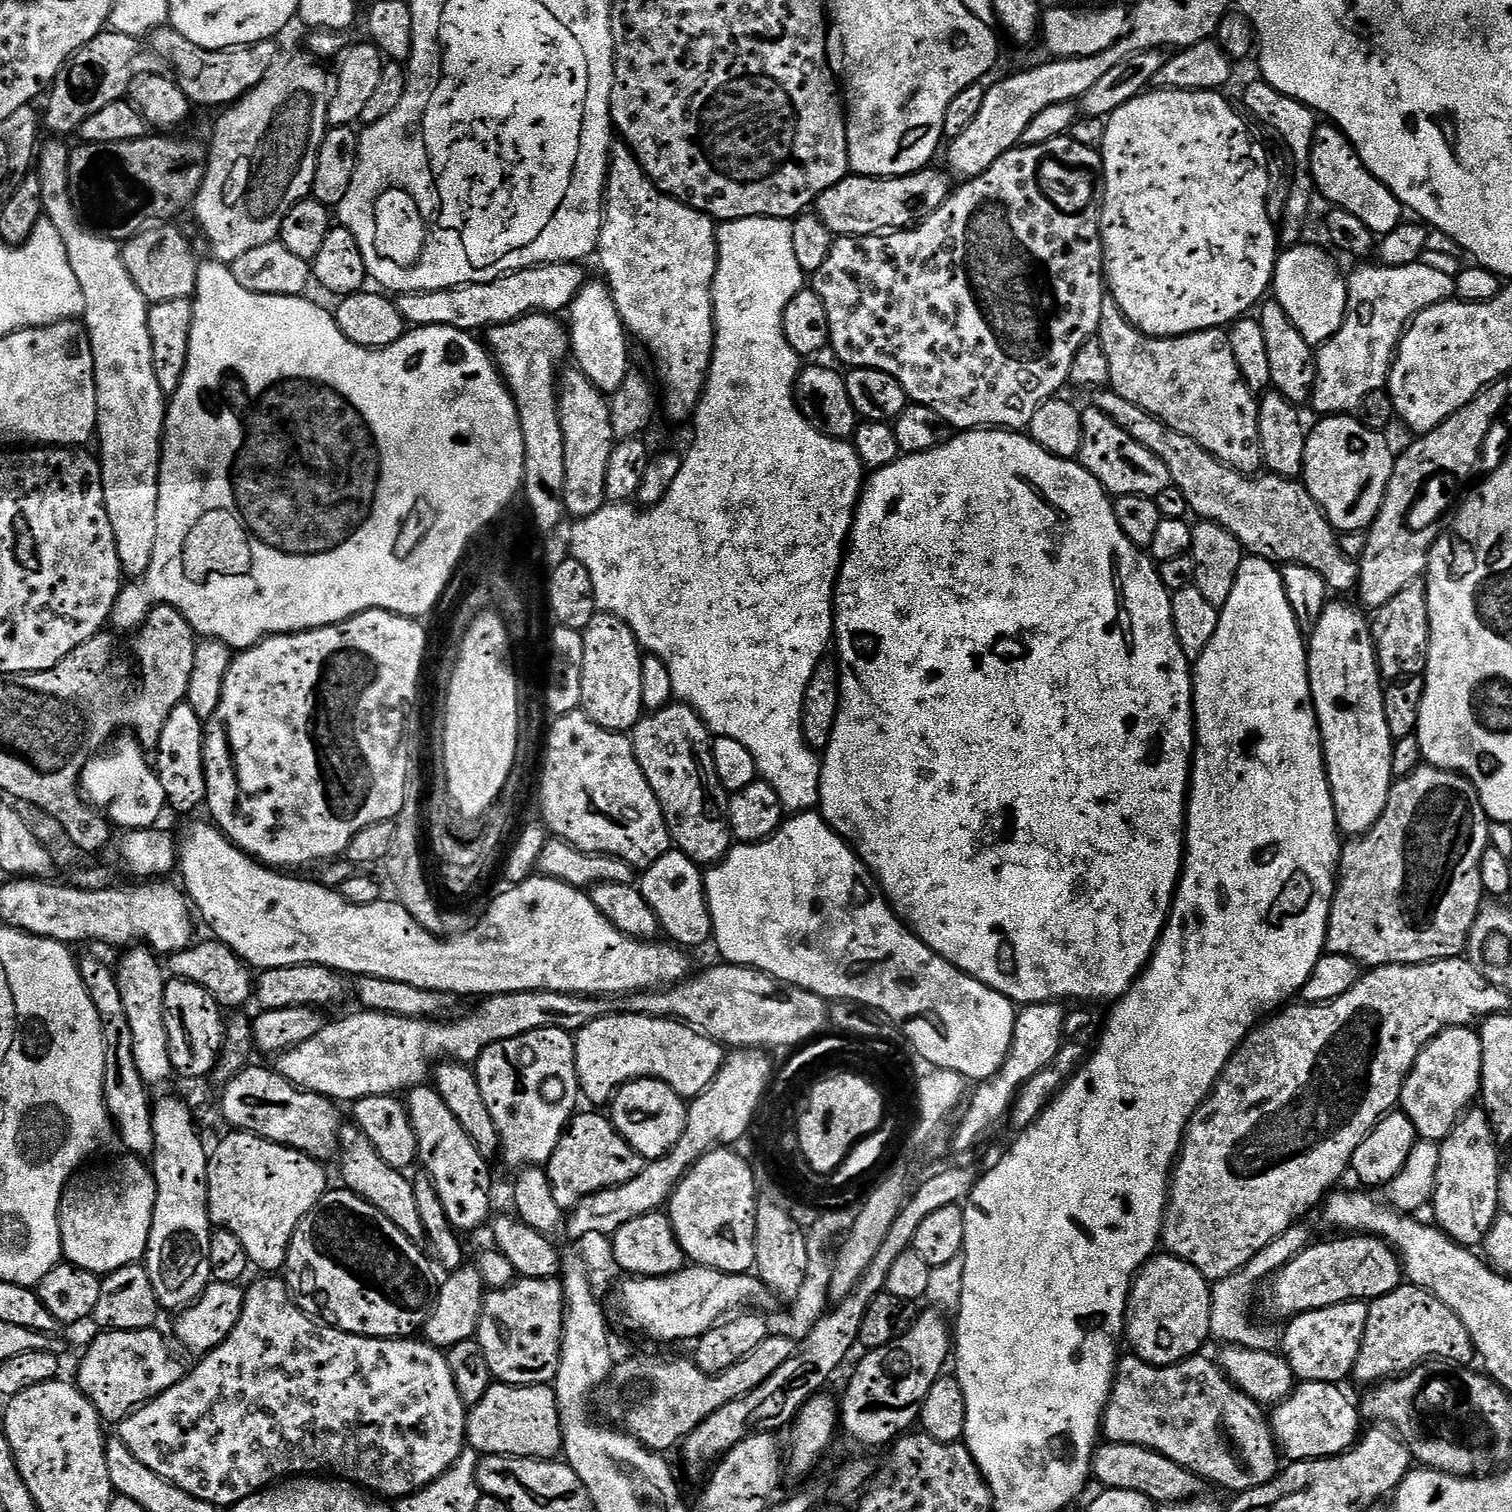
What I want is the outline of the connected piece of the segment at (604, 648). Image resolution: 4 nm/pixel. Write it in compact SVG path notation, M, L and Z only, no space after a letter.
M597 611L594 618L590 618L590 626L586 626L582 633L582 698L579 711L611 732L631 733L632 728L640 717L645 715L646 709L642 702L642 662L644 656L640 643L634 638L630 626L622 622L609 612Z

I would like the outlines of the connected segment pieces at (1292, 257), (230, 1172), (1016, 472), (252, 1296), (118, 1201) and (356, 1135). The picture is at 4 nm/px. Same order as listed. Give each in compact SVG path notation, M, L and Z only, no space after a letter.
M1293 243L1277 255L1270 292L1282 310L1286 310L1298 334L1302 334L1308 344L1319 346L1338 334L1343 324L1347 314L1349 281L1340 273L1337 257L1327 247L1304 243Z
M229 1131L229 1136L210 1152L208 1161L208 1213L217 1229L234 1234L246 1249L249 1261L261 1268L261 1273L276 1274L288 1262L288 1247L302 1218L329 1191L325 1165L304 1152L263 1140L252 1132Z
M973 428L960 430L945 444L925 452L910 452L894 462L875 469L865 479L864 490L856 517L852 520L852 535L846 545L844 562L840 565L840 577L836 580L834 601L834 652L840 669L840 709L830 734L830 742L822 750L820 766L820 802L818 811L824 821L841 838L851 844L860 861L867 866L876 883L880 885L885 900L892 905L893 912L911 928L922 943L934 950L943 960L949 960L978 982L998 990L1017 1006L1047 1002L1084 1002L1080 1000L1115 1001L1143 971L1152 957L1164 925L1168 923L1168 911L1172 909L1172 898L1180 882L1180 869L1184 862L1184 830L1188 807L1188 786L1192 771L1192 749L1194 747L1194 717L1192 714L1193 665L1186 658L1178 642L1178 634L1172 621L1172 593L1162 582L1160 569L1151 555L1140 548L1118 526L1114 518L1113 501L1109 493L1090 474L1084 465L1075 459L1063 460L1038 446L1031 435L1020 430L1003 428Z
M260 1278L252 1285L247 1285L244 1294L242 1314L238 1326L217 1348L203 1357L196 1369L189 1371L184 1379L178 1381L161 1396L155 1396L146 1404L141 1404L135 1412L119 1421L119 1440L124 1443L154 1474L166 1478L174 1486L186 1490L194 1498L202 1498L217 1506L231 1506L242 1498L252 1496L293 1474L331 1474L333 1477L349 1481L380 1498L403 1498L420 1492L427 1484L432 1484L446 1470L456 1464L466 1447L468 1417L466 1405L458 1398L458 1386L454 1386L454 1374L450 1374L447 1355L433 1344L420 1338L381 1338L378 1336L355 1336L344 1332L331 1323L319 1324L297 1301L288 1290L288 1285L280 1278Z
M131 1154L121 1155L121 1160L116 1160L105 1172L100 1172L97 1176L84 1176L73 1179L68 1187L64 1189L64 1197L60 1199L60 1247L65 1261L82 1270L90 1270L97 1274L107 1274L125 1268L128 1264L135 1264L143 1261L144 1253L148 1250L148 1239L150 1238L150 1226L154 1218L154 1202L156 1201L156 1180L152 1176L151 1167L143 1159Z
M345 1125L340 1131L340 1172L344 1182L343 1187L363 1200L370 1201L376 1209L386 1214L394 1226L400 1230L416 1245L425 1247L427 1236L425 1227L422 1226L422 1218L419 1217L417 1202L414 1197L412 1180L403 1171L390 1167L383 1162L372 1143L355 1125Z

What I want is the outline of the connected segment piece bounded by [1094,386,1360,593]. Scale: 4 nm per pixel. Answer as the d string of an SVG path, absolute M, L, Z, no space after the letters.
M1105 386L1095 393L1095 407L1100 409L1110 422L1122 426L1138 442L1146 446L1166 466L1169 481L1182 494L1186 494L1189 509L1201 520L1209 520L1234 534L1244 547L1245 553L1260 556L1277 565L1302 564L1310 570L1318 570L1333 593L1348 592L1357 587L1360 566L1344 553L1341 537L1326 514L1314 502L1307 488L1299 479L1271 474L1249 474L1234 470L1222 463L1214 454L1202 450L1194 438L1178 434L1166 422L1154 414L1142 410L1134 402L1122 398L1122 394Z

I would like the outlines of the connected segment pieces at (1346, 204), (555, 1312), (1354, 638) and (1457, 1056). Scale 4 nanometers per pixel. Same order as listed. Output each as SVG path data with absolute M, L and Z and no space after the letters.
M1335 126L1321 127L1318 132L1318 144L1324 147L1324 160L1328 168L1336 172L1336 201L1335 207L1354 214L1354 218L1366 222L1370 230L1377 237L1383 238L1390 230L1394 230L1405 219L1406 209L1397 200L1396 195L1391 192L1385 184L1373 178L1361 160L1356 147L1348 141L1345 132Z
M517 1279L507 1288L489 1291L484 1297L474 1339L482 1346L493 1377L501 1384L546 1384L556 1379L560 1365L560 1343L564 1333L564 1285L559 1279Z
M1335 602L1325 604L1320 621L1306 640L1308 681L1324 748L1324 770L1332 791L1336 826L1341 833L1349 832L1347 835L1352 838L1375 826L1394 783L1394 737L1384 714L1384 688L1376 665L1372 630L1366 616L1364 620L1365 613L1356 608Z
M1449 1026L1432 1037L1417 1052L1416 1061L1399 1085L1398 1108L1408 1116L1409 1122L1421 1137L1436 1140L1442 1134L1440 1121L1449 1123L1459 1117L1460 1110L1471 1096L1473 1099L1477 1095L1479 1087L1480 1037L1471 1027Z

